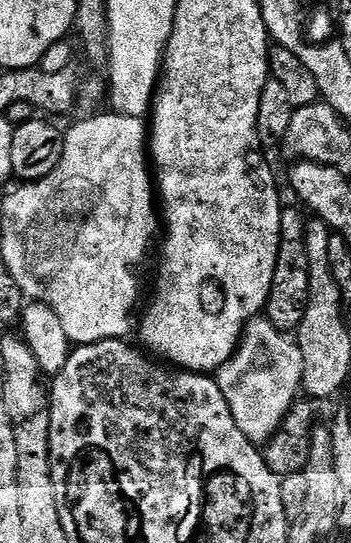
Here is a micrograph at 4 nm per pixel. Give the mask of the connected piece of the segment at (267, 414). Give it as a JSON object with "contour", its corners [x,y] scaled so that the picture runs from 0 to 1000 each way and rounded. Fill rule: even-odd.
{"contour":[[[729,582],[695,604],[664,657],[618,683],[618,702],[675,788],[698,796],[709,812],[758,818],[846,738],[863,707],[852,632],[826,613],[783,604],[755,582]]]}

